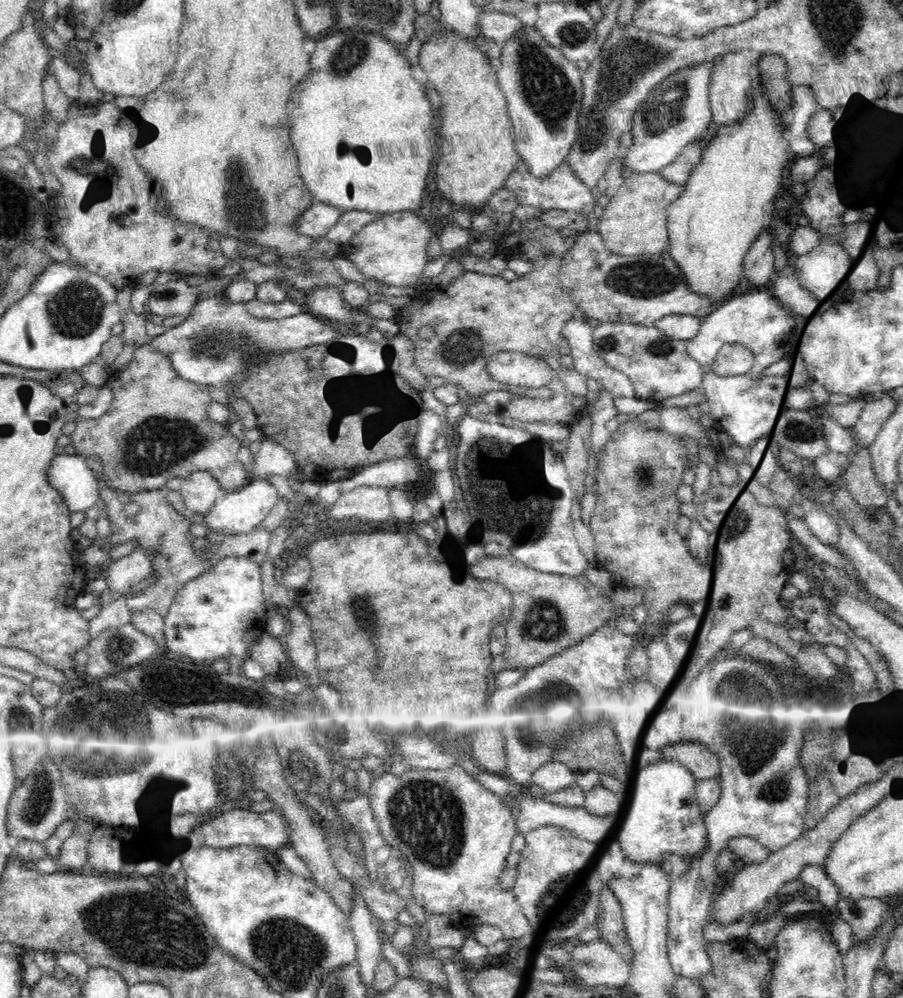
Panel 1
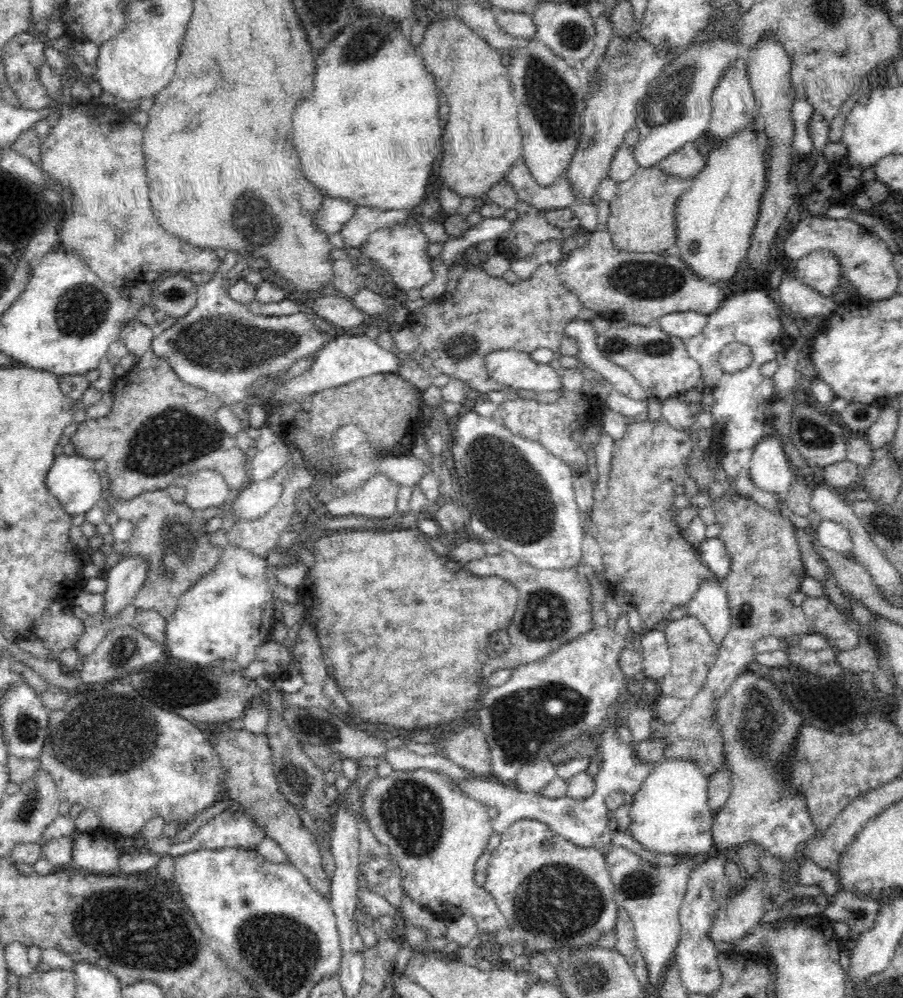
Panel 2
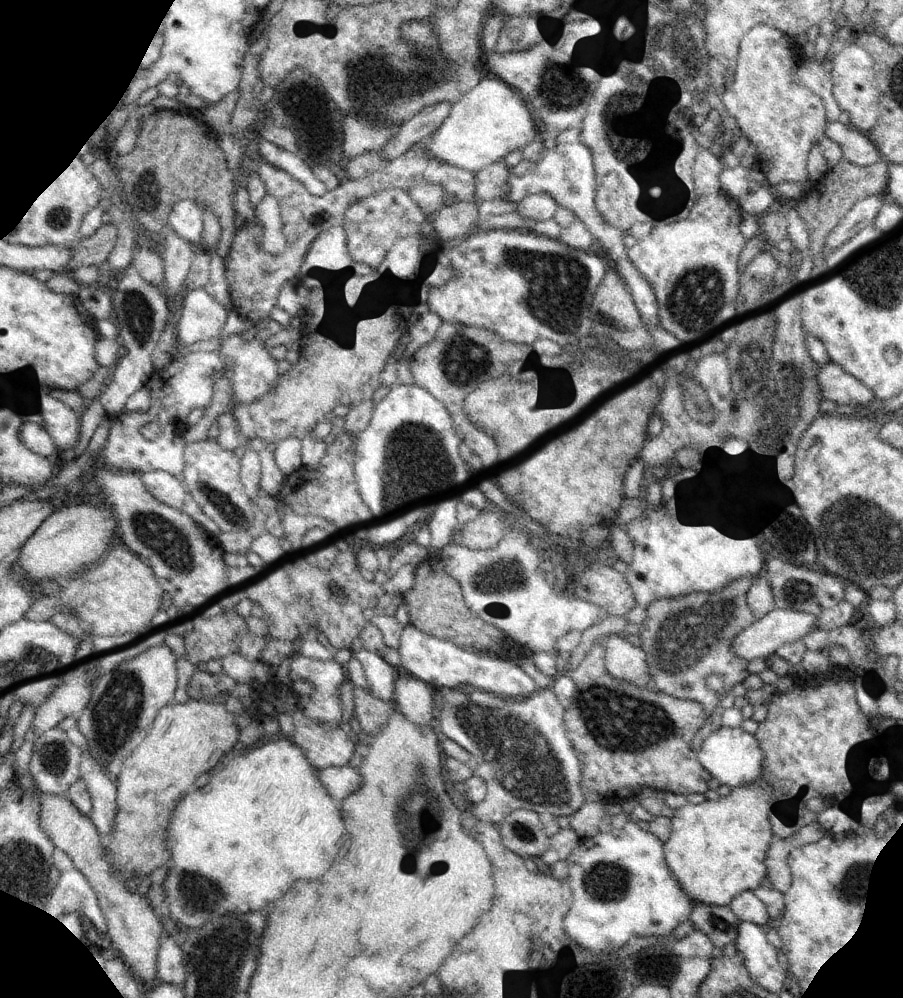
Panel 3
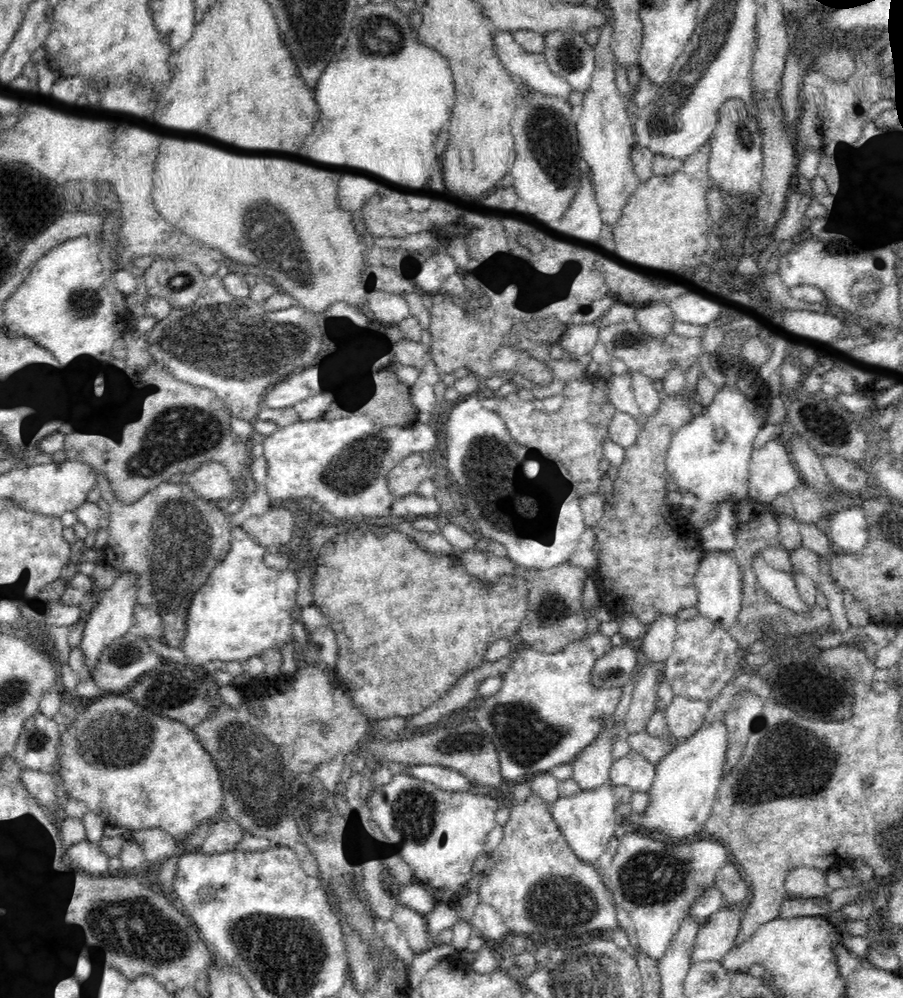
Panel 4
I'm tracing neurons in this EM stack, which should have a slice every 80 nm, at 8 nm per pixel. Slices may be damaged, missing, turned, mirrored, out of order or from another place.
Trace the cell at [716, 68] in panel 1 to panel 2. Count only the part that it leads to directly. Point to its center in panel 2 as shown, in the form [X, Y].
[734, 106]

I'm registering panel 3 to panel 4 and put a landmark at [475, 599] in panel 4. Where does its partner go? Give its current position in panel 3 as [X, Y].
[514, 424]

